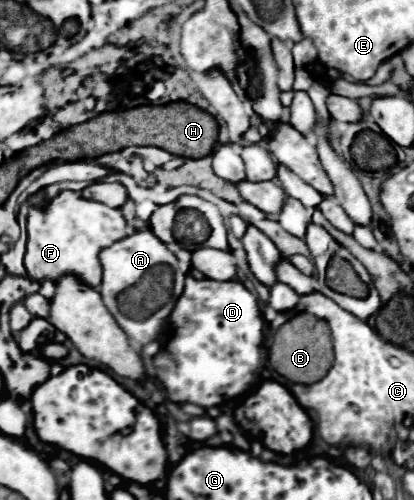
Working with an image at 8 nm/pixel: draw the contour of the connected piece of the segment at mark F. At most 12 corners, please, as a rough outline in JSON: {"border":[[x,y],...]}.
{"border":[[62,192],[30,210],[32,280],[102,282],[100,250],[126,236],[120,208]]}

